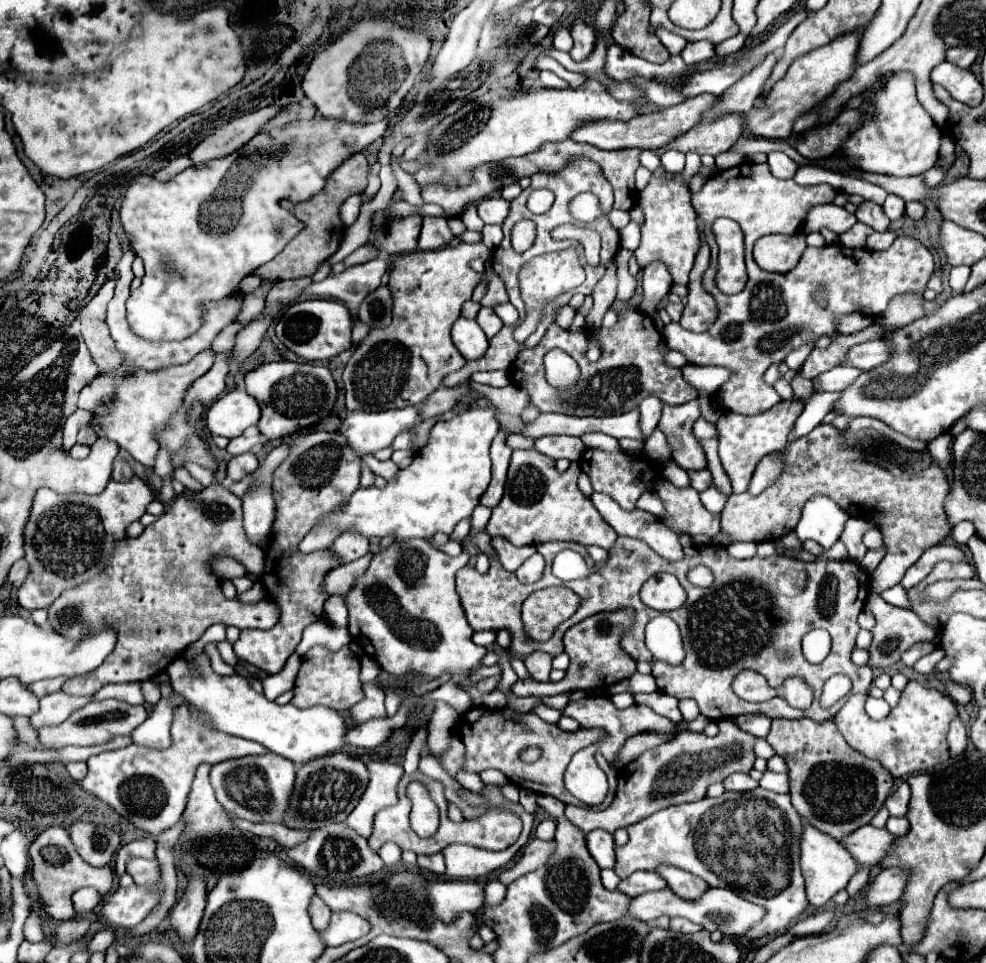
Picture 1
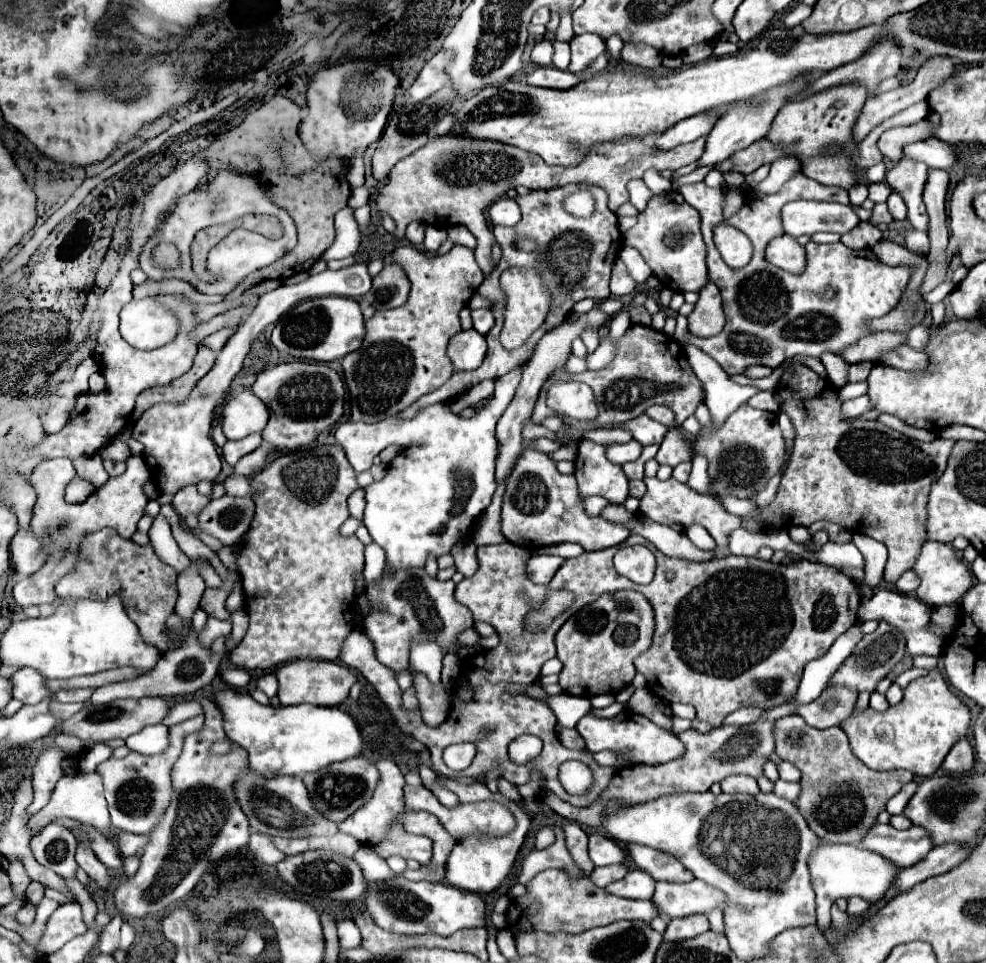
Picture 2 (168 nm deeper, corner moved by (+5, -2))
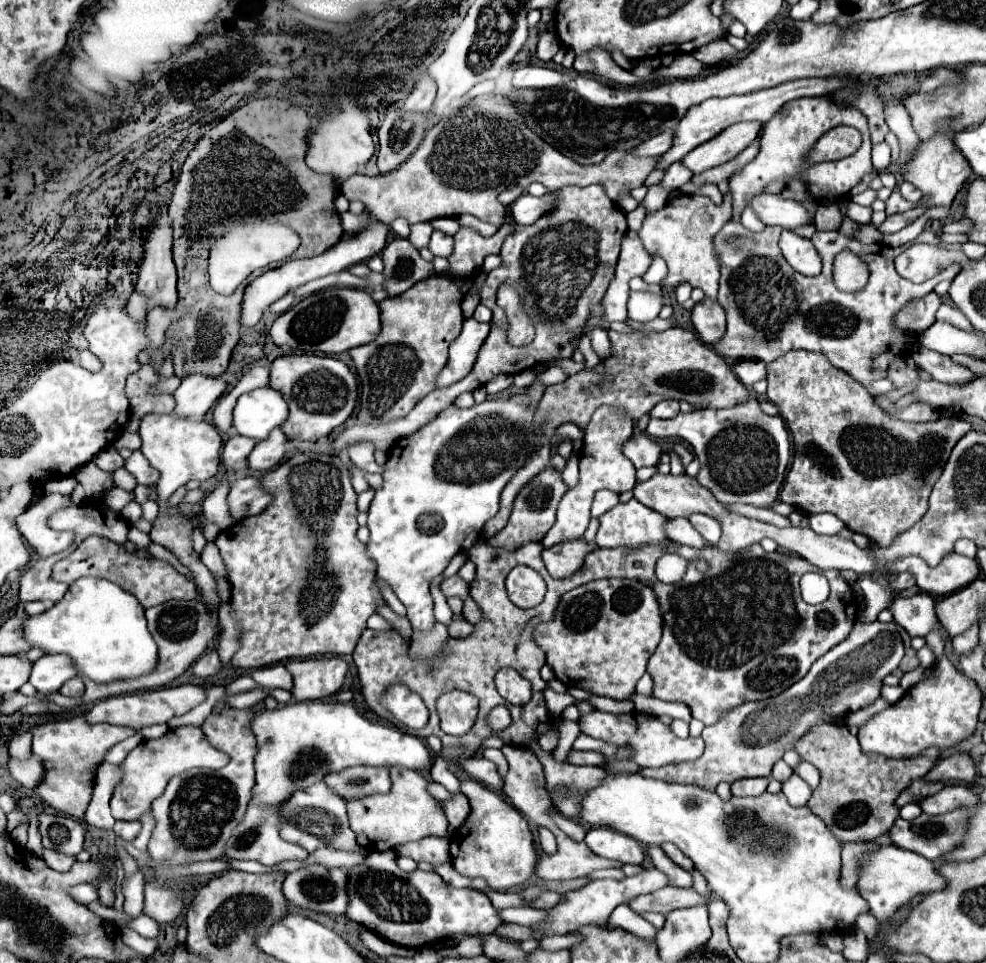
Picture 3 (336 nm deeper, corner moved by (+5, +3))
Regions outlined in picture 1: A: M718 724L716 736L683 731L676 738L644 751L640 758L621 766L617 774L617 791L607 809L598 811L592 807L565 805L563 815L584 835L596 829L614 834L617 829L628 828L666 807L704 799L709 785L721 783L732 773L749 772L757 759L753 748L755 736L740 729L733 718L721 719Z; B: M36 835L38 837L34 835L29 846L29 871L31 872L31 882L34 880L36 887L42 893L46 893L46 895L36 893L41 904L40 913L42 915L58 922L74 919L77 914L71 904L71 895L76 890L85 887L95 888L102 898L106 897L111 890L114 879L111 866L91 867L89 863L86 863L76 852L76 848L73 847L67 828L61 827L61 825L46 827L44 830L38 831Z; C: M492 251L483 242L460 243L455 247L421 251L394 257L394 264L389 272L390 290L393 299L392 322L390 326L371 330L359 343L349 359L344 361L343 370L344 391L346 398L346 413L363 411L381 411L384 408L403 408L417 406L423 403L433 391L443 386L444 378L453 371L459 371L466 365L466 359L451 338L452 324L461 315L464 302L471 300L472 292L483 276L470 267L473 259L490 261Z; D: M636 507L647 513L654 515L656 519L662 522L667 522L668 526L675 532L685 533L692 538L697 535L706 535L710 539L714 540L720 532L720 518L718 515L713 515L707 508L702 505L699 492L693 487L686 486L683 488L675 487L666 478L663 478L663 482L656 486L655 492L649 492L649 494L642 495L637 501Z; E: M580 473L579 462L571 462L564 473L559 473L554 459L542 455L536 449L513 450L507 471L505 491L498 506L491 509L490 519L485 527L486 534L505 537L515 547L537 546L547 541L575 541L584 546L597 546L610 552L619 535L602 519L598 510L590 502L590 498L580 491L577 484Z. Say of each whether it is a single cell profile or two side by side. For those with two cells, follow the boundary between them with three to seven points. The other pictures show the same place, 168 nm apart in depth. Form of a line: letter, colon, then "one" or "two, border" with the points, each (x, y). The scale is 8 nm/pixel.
A: one
B: one
C: one
D: two, border (655, 491), (655, 494), (663, 503), (667, 516), (666, 521)
E: one

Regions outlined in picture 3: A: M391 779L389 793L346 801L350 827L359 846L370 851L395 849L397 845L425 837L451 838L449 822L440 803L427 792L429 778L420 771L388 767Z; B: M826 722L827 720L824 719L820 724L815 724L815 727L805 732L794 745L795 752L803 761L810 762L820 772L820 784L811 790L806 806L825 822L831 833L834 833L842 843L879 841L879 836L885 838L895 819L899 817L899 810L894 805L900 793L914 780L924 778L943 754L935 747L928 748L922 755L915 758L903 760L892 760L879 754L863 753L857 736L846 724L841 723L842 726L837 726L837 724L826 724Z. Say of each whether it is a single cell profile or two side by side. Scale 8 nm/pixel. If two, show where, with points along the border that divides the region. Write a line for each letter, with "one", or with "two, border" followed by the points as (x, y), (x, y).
A: one
B: one

